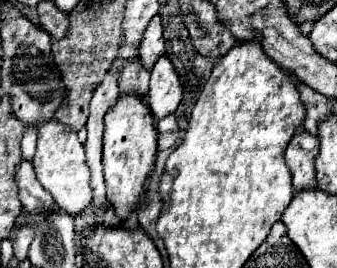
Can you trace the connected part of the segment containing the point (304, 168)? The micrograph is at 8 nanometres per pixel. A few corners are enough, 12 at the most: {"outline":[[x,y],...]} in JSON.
{"outline":[[296,132],[286,148],[294,188],[314,188],[318,136]]}

